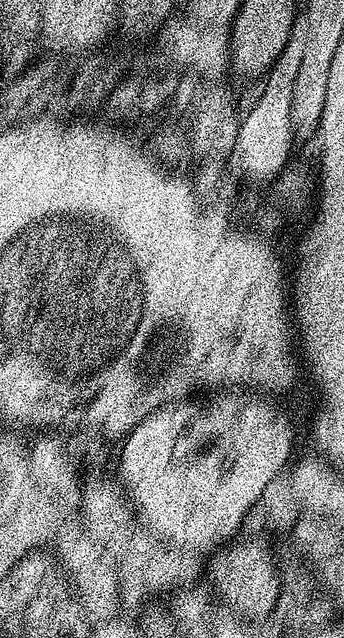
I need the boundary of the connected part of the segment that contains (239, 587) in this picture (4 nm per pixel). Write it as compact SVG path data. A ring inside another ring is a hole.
M239 538L234 542L218 549L211 560L211 584L214 595L226 607L230 608L236 616L244 621L263 620L270 617L277 606L277 594L279 593L279 566L275 563L275 552L263 545L264 541L259 538Z

